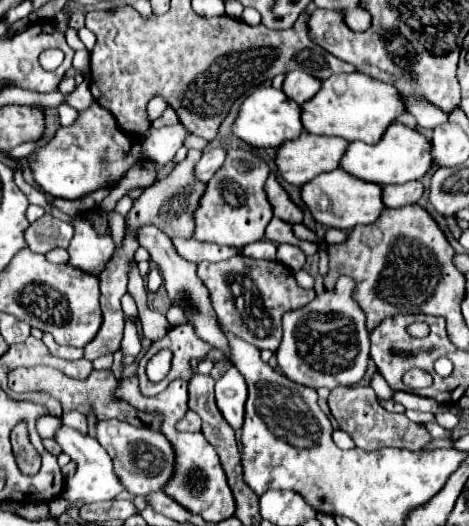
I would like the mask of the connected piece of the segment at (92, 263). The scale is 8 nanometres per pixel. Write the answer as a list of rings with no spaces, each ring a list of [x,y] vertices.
[[[75,218],[73,222],[75,236],[69,244],[69,264],[73,268],[81,268],[83,272],[91,272],[99,276],[111,258],[113,238],[107,228],[105,234],[99,234],[97,228],[87,218]]]

